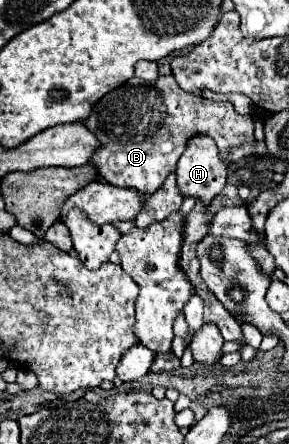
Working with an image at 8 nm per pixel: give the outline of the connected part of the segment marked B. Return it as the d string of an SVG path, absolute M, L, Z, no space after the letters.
M160 75L158 81L154 83L144 83L138 77L132 77L130 81L126 81L124 85L116 87L110 91L110 95L116 95L116 99L102 99L98 101L88 119L84 121L84 125L98 137L100 141L100 149L96 149L90 157L90 163L98 167L98 173L110 183L110 185L118 185L118 187L136 187L142 193L154 193L168 177L168 173L176 171L178 159L186 149L186 143L190 141L190 137L196 135L208 135L214 139L216 147L218 147L218 155L220 159L230 167L234 165L232 161L228 161L230 157L230 149L232 147L240 147L240 145L254 145L254 119L252 115L238 115L232 107L230 101L210 101L204 99L200 95L192 95L192 93L184 93L184 89L180 89L180 85L176 85L176 79L170 75Z

